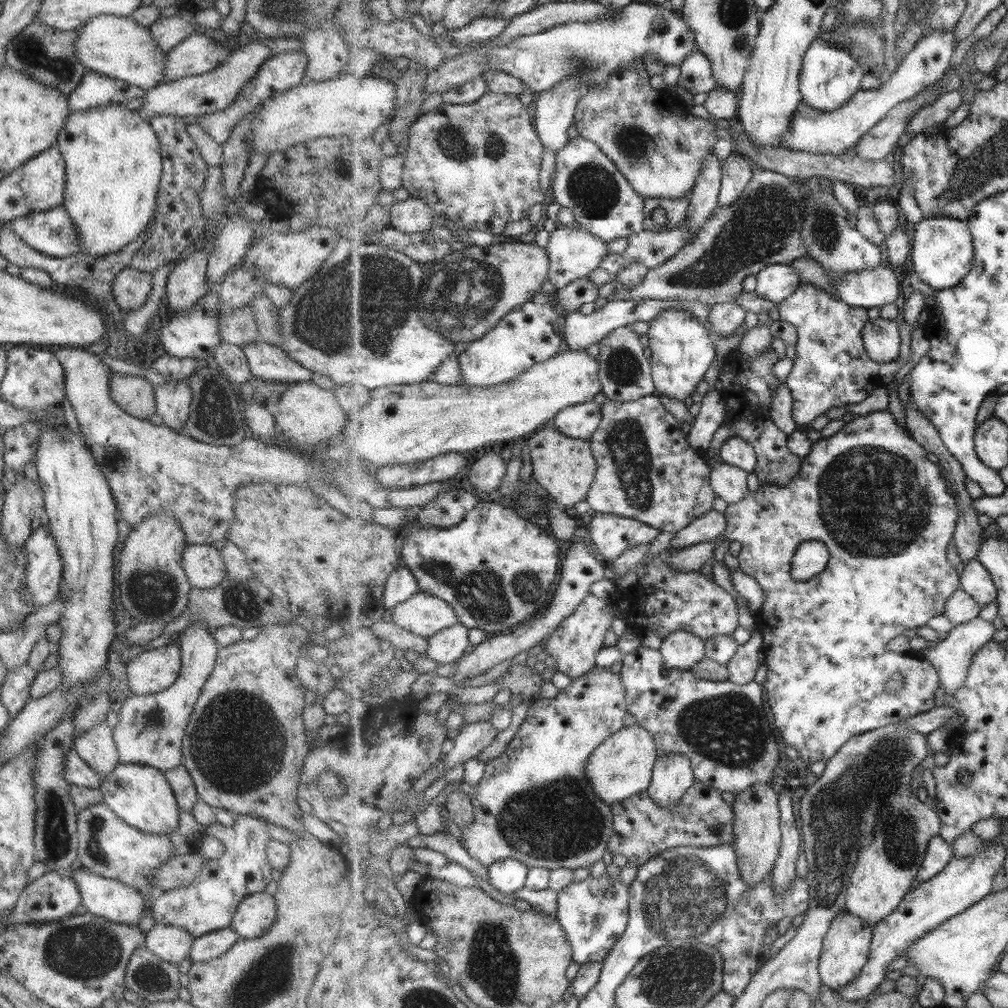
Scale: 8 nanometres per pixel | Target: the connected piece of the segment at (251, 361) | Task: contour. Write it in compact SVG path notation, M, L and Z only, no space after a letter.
M255 340L241 346L249 372L261 380L295 383L309 381L313 373L297 364L278 346Z

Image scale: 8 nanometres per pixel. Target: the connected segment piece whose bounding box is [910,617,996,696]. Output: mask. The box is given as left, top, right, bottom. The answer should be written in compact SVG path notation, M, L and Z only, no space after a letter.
M977 617L971 619L969 622L955 625L948 633L948 636L934 647L925 648L925 650L915 653L910 652L910 654L923 658L926 663L932 664L940 674L943 688L947 690L947 694L953 696L953 694L965 684L971 666L974 664L974 657L983 646L991 642L991 638L993 638L995 631L992 622L990 623Z

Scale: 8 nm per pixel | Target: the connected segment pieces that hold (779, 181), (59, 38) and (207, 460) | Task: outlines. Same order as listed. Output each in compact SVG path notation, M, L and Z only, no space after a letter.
M758 168L739 200L731 206L720 206L705 222L704 229L691 244L660 267L651 269L637 287L617 282L613 300L701 301L707 305L737 302L743 293L747 276L758 274L770 264L789 264L801 256L809 256L803 242L802 205L805 205L804 180L791 179L783 173Z
M33 20L19 32L18 36L8 42L4 64L12 70L27 74L35 83L39 82L59 91L59 94L63 94L67 99L79 85L85 72L75 57L76 34L76 30L59 31Z
M53 347L53 352L64 370L65 398L74 410L81 436L91 450L97 468L101 470L113 494L116 517L121 517L131 528L152 515L167 512L176 519L183 532L186 545L207 544L226 539L233 521L233 494L239 484L271 483L309 486L307 477L313 469L313 459L300 451L283 446L268 446L248 434L233 446L207 444L161 424L150 424L146 419L137 419L127 414L109 397L111 368L97 355L97 348Z

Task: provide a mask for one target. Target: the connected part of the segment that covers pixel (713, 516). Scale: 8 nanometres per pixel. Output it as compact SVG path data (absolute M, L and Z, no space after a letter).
M710 510L695 520L690 526L687 526L671 540L670 548L681 550L702 544L703 542L713 542L716 538L725 535L728 526L728 521L725 513L717 510Z

